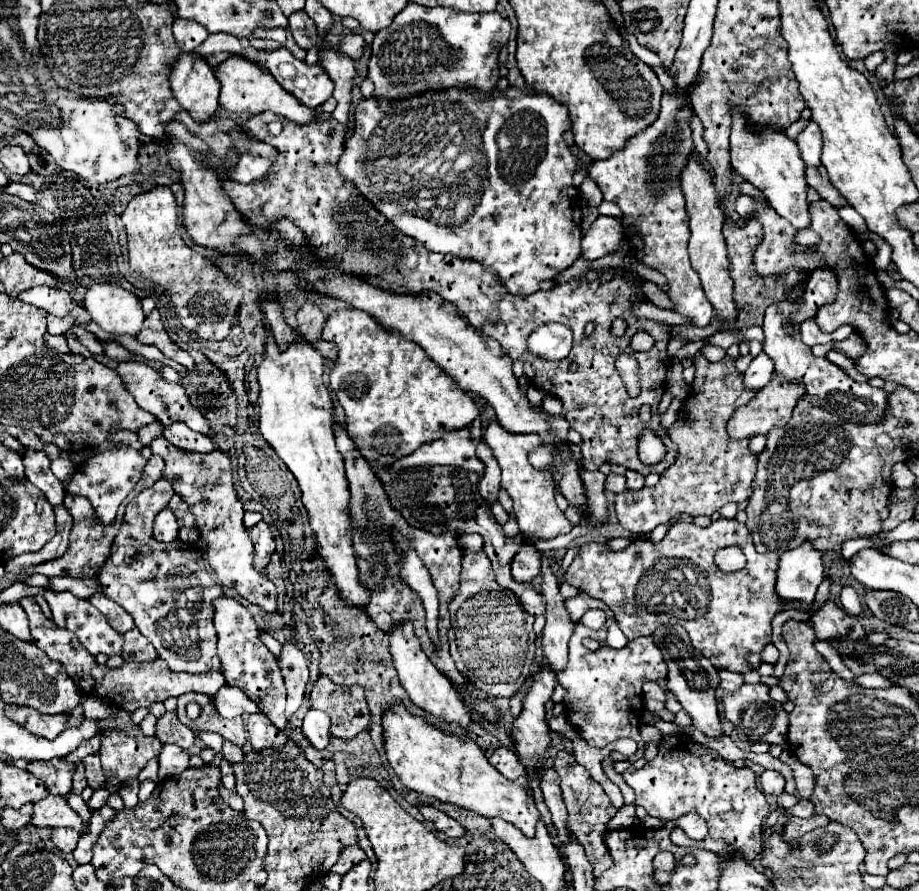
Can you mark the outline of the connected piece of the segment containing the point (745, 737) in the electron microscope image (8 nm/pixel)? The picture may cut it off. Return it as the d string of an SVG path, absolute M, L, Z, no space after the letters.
M744 684L736 692L722 694L724 700L724 716L736 726L738 738L742 742L766 742L766 744L778 744L786 748L786 734L788 734L788 718L790 714L784 710L784 706L770 698L770 688L766 684Z

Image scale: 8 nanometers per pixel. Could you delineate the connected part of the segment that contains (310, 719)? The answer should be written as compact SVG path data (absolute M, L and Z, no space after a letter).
M308 710L308 714L304 716L304 722L302 722L302 732L314 748L324 750L328 746L328 738L330 738L328 728L330 728L328 714L322 714L318 710Z

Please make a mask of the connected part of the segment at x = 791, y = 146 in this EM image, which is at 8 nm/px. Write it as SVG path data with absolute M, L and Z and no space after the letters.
M732 106L732 134L730 134L730 160L732 168L750 184L754 184L770 202L770 206L786 218L796 230L810 224L808 200L806 200L806 164L800 158L796 140L790 140L784 130L776 126L762 126L756 130L740 106Z

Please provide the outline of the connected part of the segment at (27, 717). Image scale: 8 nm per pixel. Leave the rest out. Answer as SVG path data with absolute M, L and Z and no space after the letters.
M6 706L6 714L8 714L8 718L26 726L26 730L30 730L32 734L44 736L48 740L54 740L62 730L66 730L68 720L70 720L70 714L46 716L28 706Z

